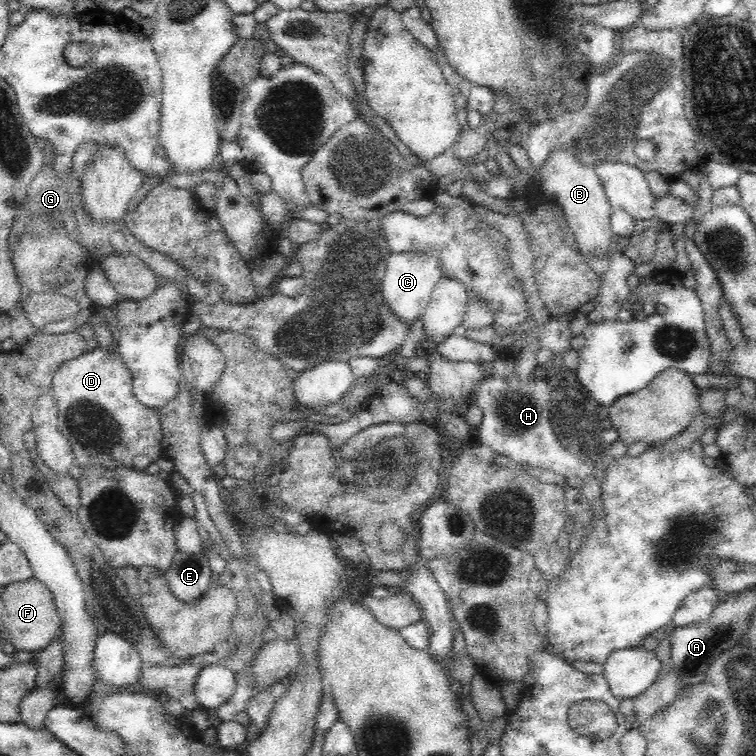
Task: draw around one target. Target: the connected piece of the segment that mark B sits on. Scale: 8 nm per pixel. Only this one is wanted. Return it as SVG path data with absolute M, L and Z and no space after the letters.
M562 147L552 151L544 160L536 170L536 179L546 196L548 194L556 196L555 200L563 210L565 222L569 232L575 237L578 250L583 254L600 258L610 256L611 249L615 245L612 241L615 234L611 229L611 214L614 207L610 204L594 166L580 162L572 149Z

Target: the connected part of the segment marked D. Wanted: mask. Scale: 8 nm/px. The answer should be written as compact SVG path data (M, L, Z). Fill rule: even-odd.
M96 347L86 351L72 360L61 362L55 372L51 392L55 396L57 408L58 430L71 444L71 451L75 456L75 465L105 466L116 468L120 464L133 467L138 472L162 457L162 427L157 411L144 406L133 393L133 376L129 366L119 352L113 347Z

